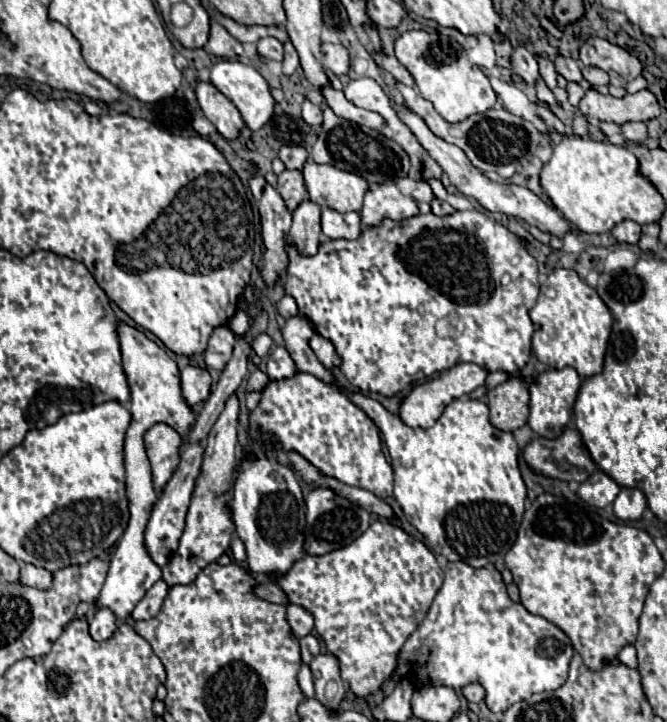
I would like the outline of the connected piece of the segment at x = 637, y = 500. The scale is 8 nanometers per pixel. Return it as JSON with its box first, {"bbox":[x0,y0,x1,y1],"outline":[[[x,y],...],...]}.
{"bbox":[613,488,647,520],"outline":[[[621,488],[613,502],[613,512],[619,520],[639,520],[645,508],[647,500],[639,488]]]}

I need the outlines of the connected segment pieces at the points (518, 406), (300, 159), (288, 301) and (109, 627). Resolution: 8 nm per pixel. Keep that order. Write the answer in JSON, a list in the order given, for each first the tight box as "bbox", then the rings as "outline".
[{"bbox":[487,378,529,432],"outline":[[[509,378],[505,384],[487,392],[491,424],[503,432],[515,432],[529,418],[529,390],[521,378]]]},{"bbox":[279,146,309,170],"outline":[[[281,146],[279,158],[283,160],[287,170],[301,170],[303,164],[307,162],[309,154],[307,154],[307,150],[303,146]]]},{"bbox":[277,296,297,318],"outline":[[[283,296],[281,302],[277,304],[277,308],[279,308],[279,314],[283,318],[291,318],[291,316],[297,314],[297,304],[295,304],[295,300],[291,296]]]},{"bbox":[89,608,117,640],"outline":[[[107,608],[97,610],[89,622],[89,634],[93,636],[93,640],[107,640],[115,632],[115,628],[117,628],[117,620],[113,612]]]}]

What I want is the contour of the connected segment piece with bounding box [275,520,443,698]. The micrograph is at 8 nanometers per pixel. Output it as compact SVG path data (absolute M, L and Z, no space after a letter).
M375 520L369 530L349 546L325 556L303 556L293 564L293 568L289 568L287 574L277 576L275 582L281 586L281 590L285 590L289 602L303 606L315 616L315 628L323 638L327 652L339 658L341 678L349 684L355 696L365 698L367 694L379 690L385 680L389 680L401 646L423 622L435 594L443 584L443 578L435 554L421 540L415 540L411 534L391 522Z

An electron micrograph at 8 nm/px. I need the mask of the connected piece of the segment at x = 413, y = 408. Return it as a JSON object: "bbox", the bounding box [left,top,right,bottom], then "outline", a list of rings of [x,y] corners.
{"bbox":[399,364,487,428],"outline":[[[457,364],[457,366],[441,372],[437,378],[431,378],[431,380],[423,382],[423,384],[413,386],[413,390],[399,404],[399,418],[405,424],[409,424],[411,428],[417,428],[417,426],[429,428],[429,426],[435,424],[435,420],[441,416],[443,408],[449,402],[453,402],[453,400],[457,400],[461,396],[467,396],[477,386],[483,386],[485,376],[487,376],[487,372],[481,366],[477,366],[477,364]]]}

